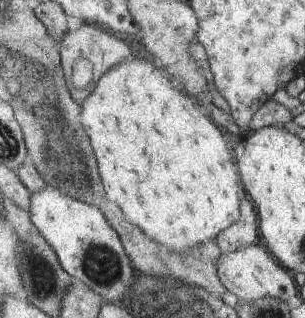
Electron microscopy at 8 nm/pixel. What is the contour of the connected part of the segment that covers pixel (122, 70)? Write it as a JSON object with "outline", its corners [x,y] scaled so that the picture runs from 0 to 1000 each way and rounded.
{"outline":[[[492,173],[472,182],[426,179],[413,195],[374,208],[367,220],[348,226],[348,236],[334,239],[318,283],[308,283],[302,299],[275,314],[266,340],[269,393],[295,434],[351,619],[377,642],[393,642],[393,654],[413,667],[420,692],[446,698],[485,742],[498,742],[502,758],[518,755],[525,774],[570,786],[590,805],[590,786],[616,786],[616,780],[636,780],[649,767],[669,774],[682,755],[708,758],[728,730],[741,730],[754,711],[787,698],[787,604],[800,604],[800,591],[787,591],[784,528],[774,528],[774,516],[754,491],[754,465],[748,465],[748,453],[728,428],[734,409],[695,374],[695,362],[675,333],[652,321],[646,308],[623,305],[607,292],[570,248],[557,252],[538,233],[538,214],[511,214],[511,201],[495,192]]]}

